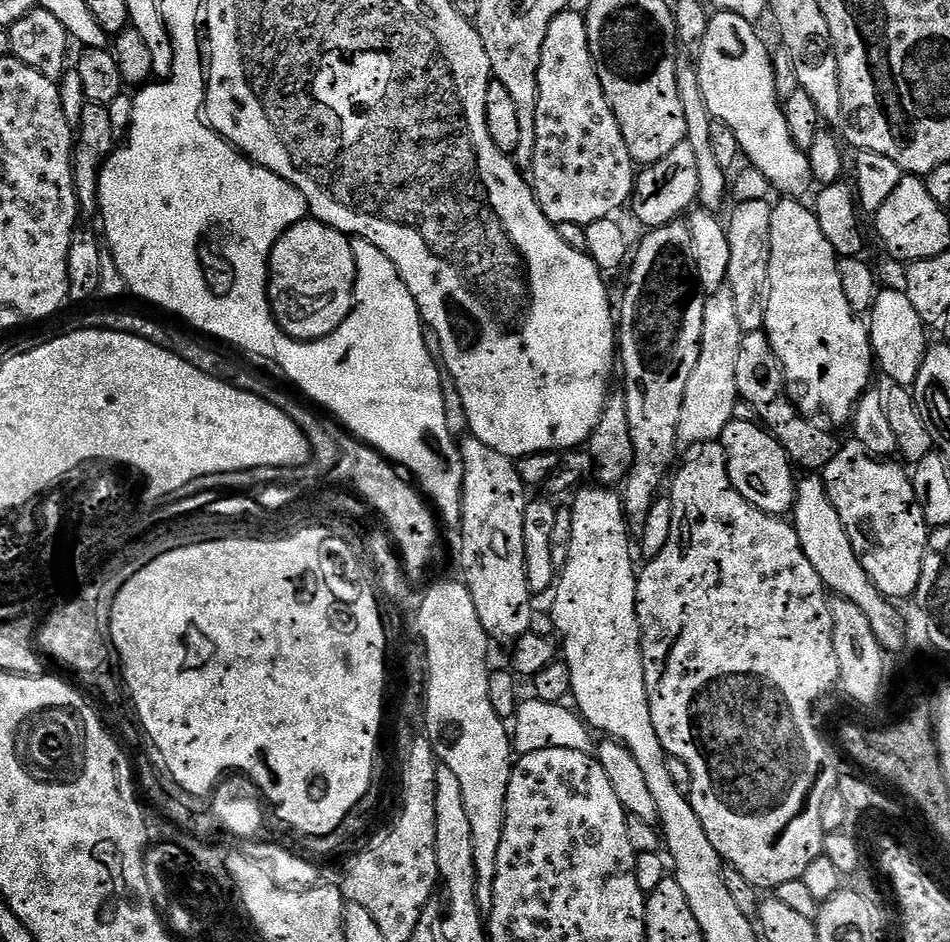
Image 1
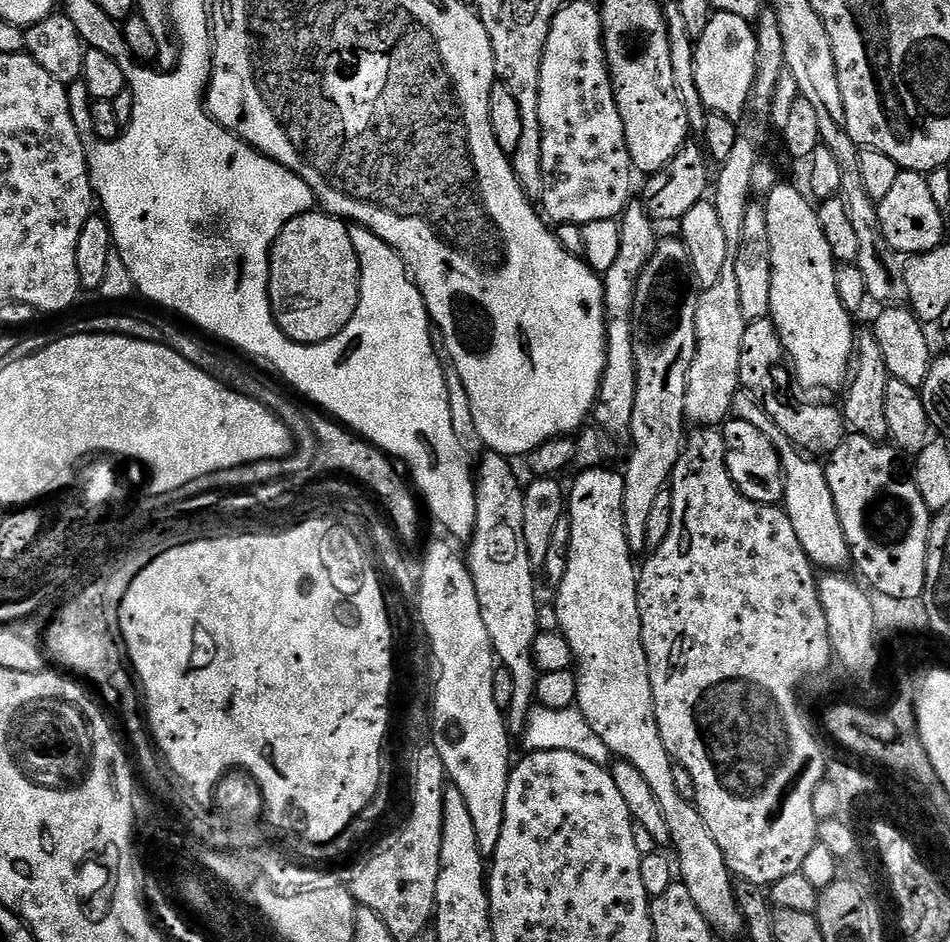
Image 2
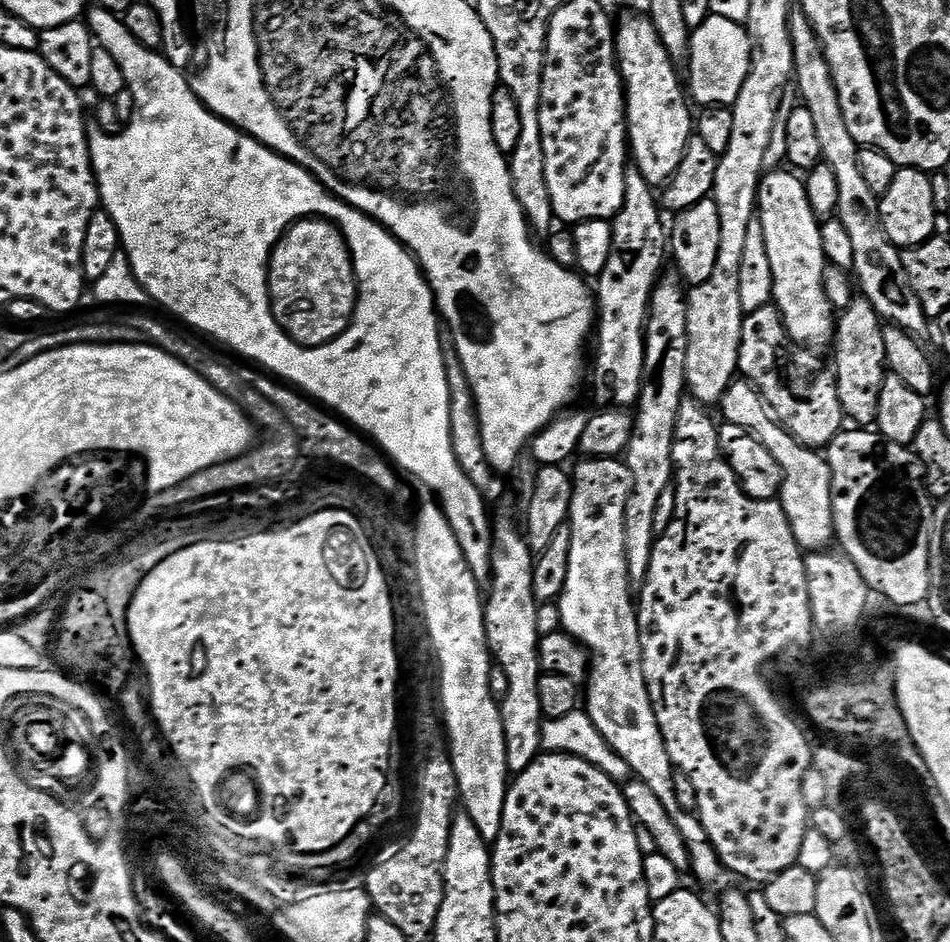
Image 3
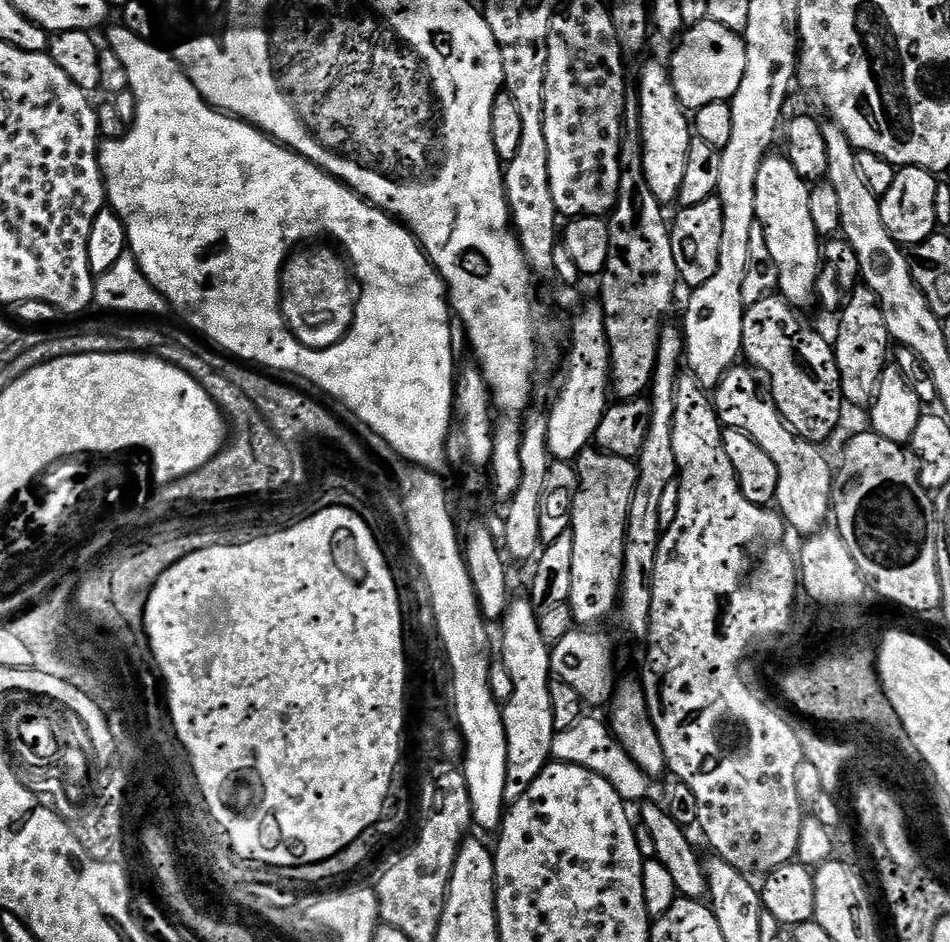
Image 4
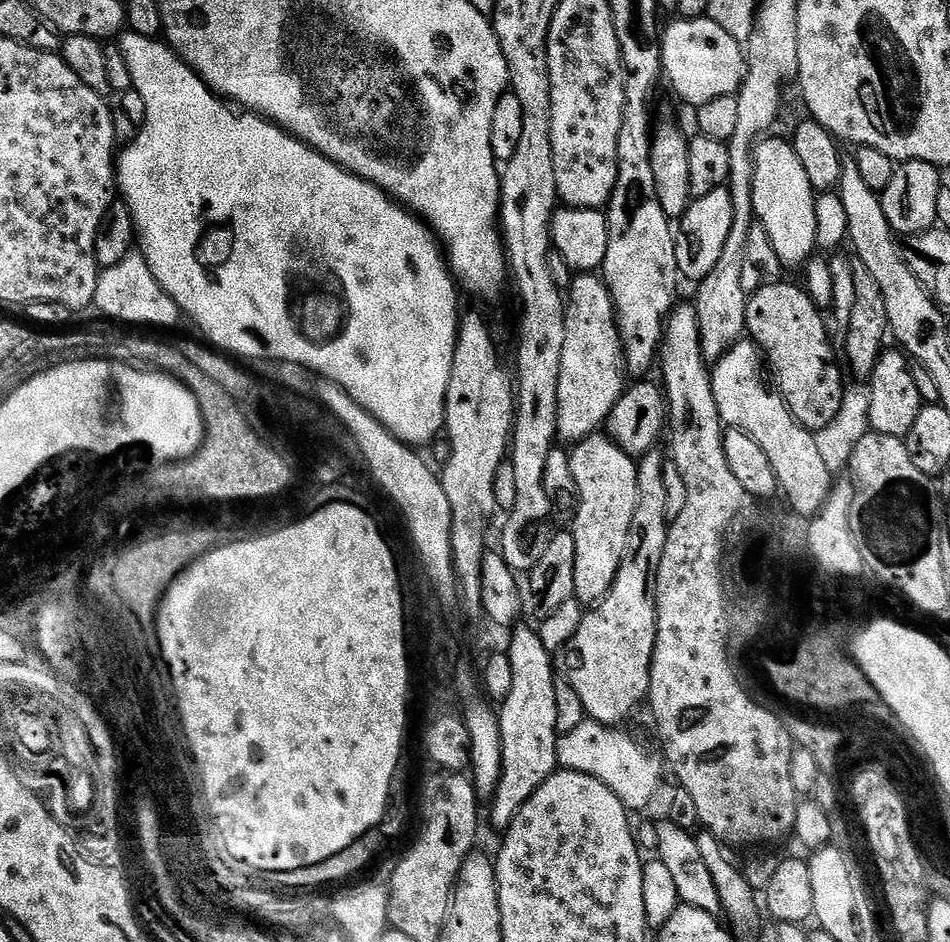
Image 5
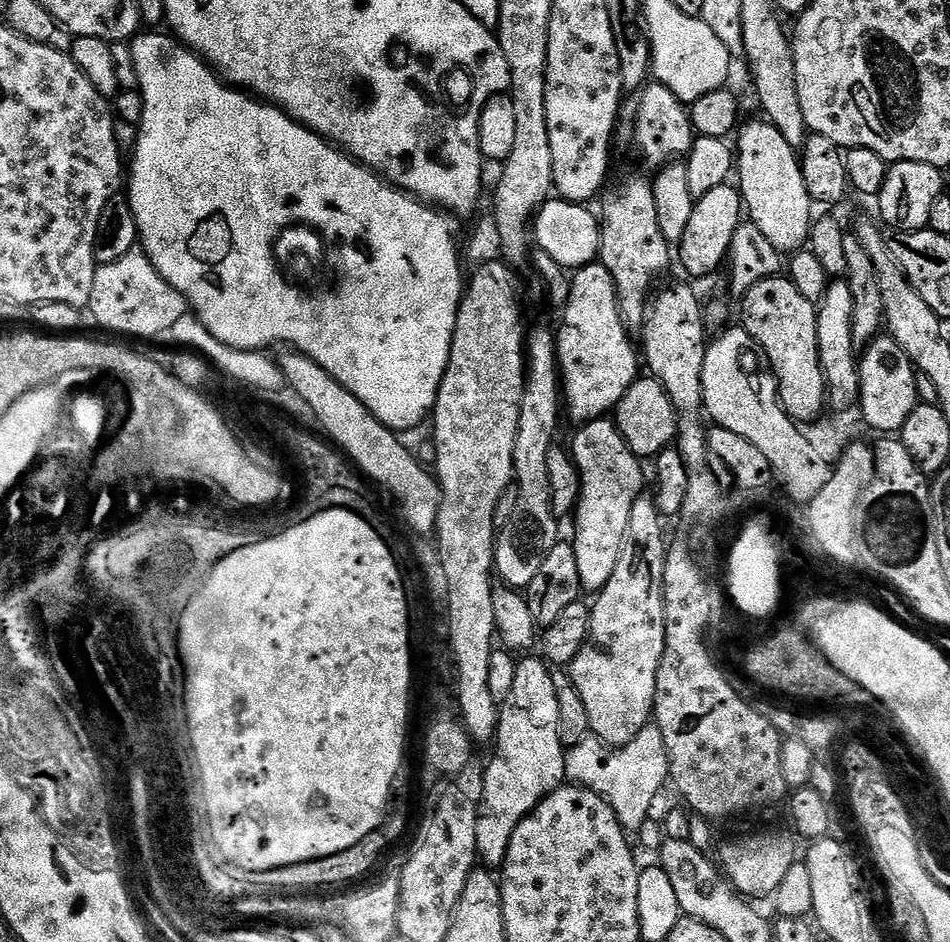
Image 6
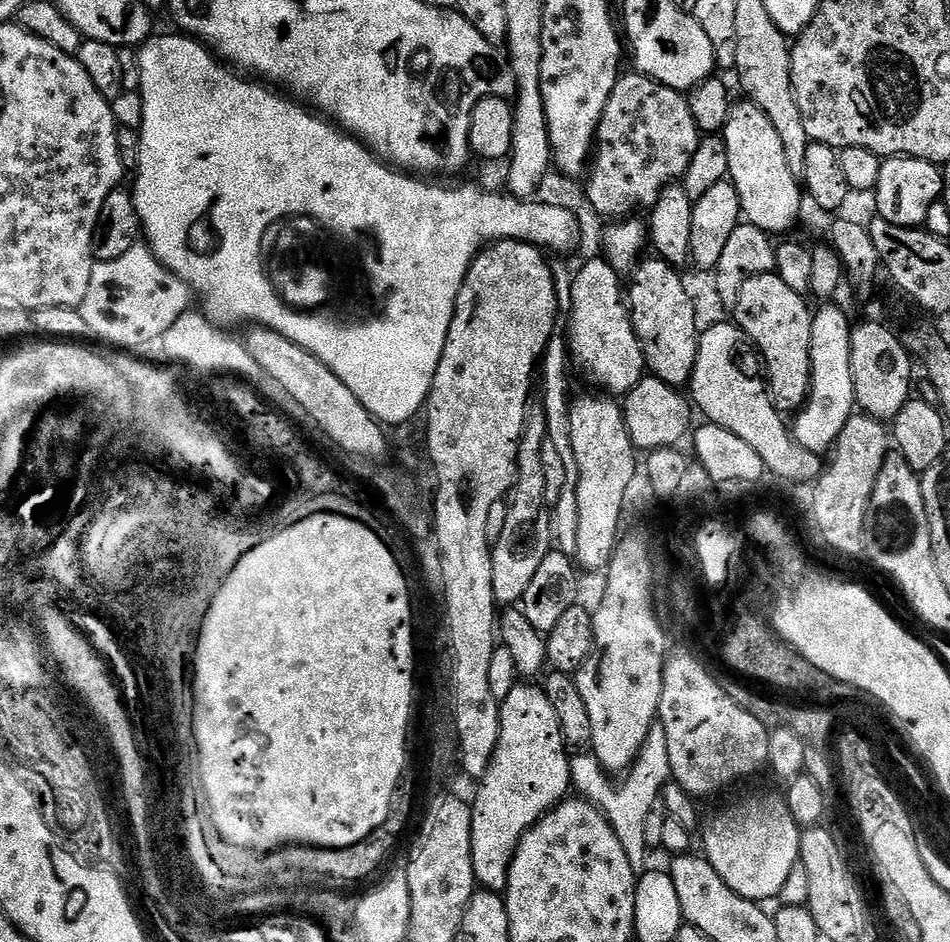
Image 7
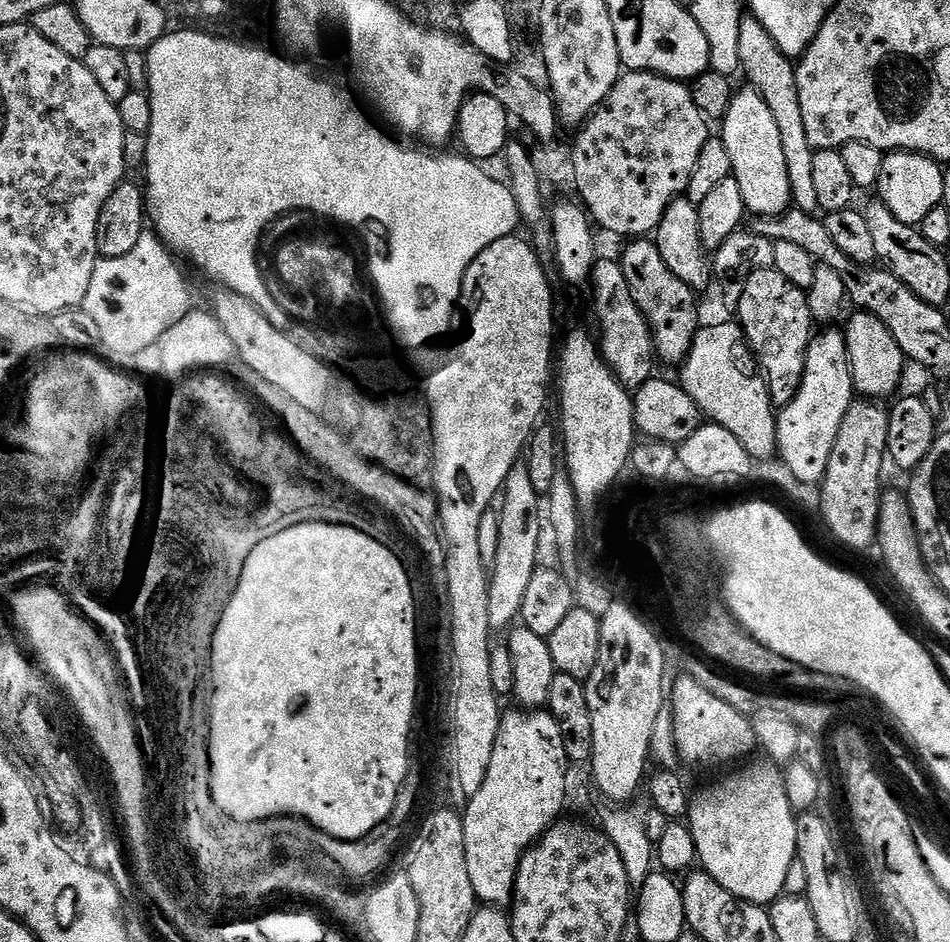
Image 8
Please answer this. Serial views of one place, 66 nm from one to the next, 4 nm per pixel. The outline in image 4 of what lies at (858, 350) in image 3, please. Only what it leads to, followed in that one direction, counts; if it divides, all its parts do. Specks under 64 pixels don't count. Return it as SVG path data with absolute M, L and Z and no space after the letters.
M857 286L851 289L846 303L838 313L838 319L840 325L836 328L836 336L834 335L834 347L842 394L845 401L850 403L871 405L876 398L878 382L884 369L889 367L890 349L894 344L892 336L886 330L886 318L882 318L882 306L867 286Z

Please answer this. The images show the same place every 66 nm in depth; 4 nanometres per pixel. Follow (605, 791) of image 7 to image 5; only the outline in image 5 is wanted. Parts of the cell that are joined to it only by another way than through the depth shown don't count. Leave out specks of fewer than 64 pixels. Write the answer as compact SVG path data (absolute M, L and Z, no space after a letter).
M586 718L582 726L577 726L575 730L570 730L570 734L557 739L556 763L565 772L581 772L590 774L590 778L598 778L602 786L614 790L629 813L636 814L651 805L662 782L662 760L657 753L656 757L654 753L647 752L634 737L620 731L624 730Z

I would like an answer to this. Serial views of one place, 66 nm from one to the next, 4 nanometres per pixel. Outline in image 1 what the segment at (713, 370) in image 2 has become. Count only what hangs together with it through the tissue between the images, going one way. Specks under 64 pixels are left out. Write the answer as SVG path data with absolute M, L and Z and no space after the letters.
M725 286L717 292L707 293L702 310L702 342L698 362L694 362L690 382L686 382L682 414L678 414L678 441L681 445L719 441L728 423L734 419L738 403L734 369L738 358L738 346L744 334L738 322L732 291Z

